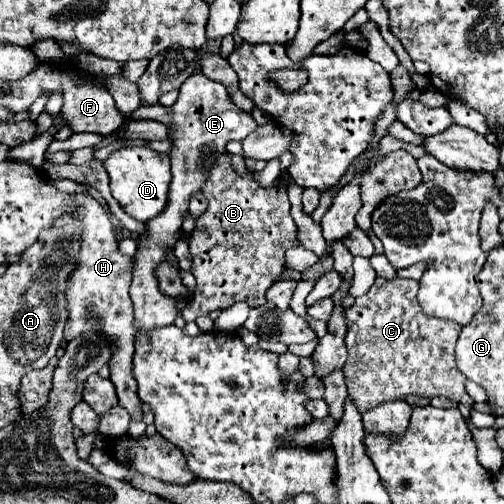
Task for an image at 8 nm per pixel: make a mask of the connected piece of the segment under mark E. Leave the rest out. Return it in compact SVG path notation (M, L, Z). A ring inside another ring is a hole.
M192 74L180 88L180 96L172 106L140 106L132 118L144 118L144 120L158 120L164 126L168 126L172 142L170 158L172 158L172 182L168 192L168 206L152 220L146 222L146 230L138 234L138 248L132 268L132 286L130 286L130 298L134 302L134 314L136 314L136 326L138 330L152 330L174 324L174 318L180 314L178 302L170 296L164 296L158 288L156 278L156 266L168 258L168 254L174 250L174 244L180 240L182 220L188 212L188 204L192 194L200 192L204 182L208 180L208 166L216 162L216 158L226 152L226 144L230 140L242 140L252 130L256 130L256 122L250 112L240 110L232 98L228 96L226 88L204 74Z

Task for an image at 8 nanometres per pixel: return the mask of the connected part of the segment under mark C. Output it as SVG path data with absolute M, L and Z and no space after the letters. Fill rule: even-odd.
M376 278L368 294L356 298L354 306L346 310L348 362L342 370L346 376L348 396L354 398L360 412L386 400L402 400L408 394L450 398L468 408L474 404L464 390L466 378L454 362L454 346L462 326L458 322L424 314L416 294L416 280Z

